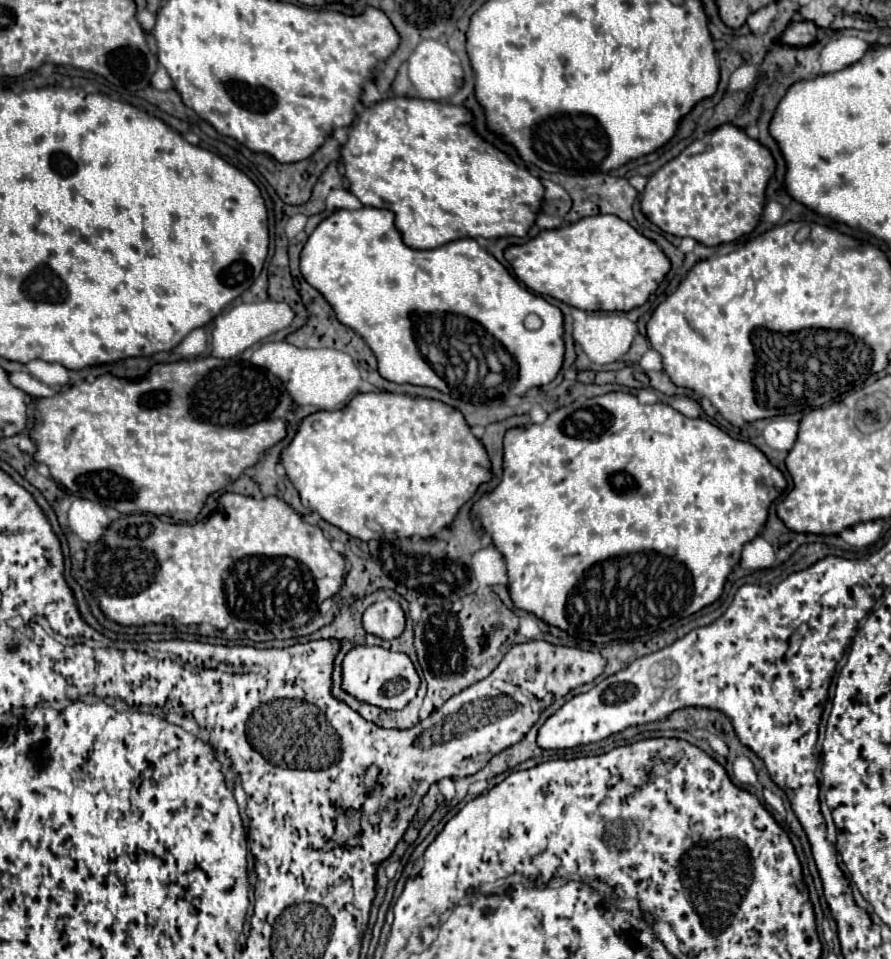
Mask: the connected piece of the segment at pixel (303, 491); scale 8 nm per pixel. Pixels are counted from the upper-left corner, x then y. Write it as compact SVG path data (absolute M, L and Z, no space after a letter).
M365 392L365 394L355 394L353 400L341 408L341 410L333 410L333 412L313 412L309 416L305 416L291 440L291 444L281 450L279 454L287 478L289 482L295 486L295 490L299 492L301 504L313 512L319 512L321 518L337 528L341 528L343 532L361 538L361 540L371 540L371 538L383 538L385 536L415 536L419 534L421 538L431 538L433 534L437 534L439 530L447 528L447 524L451 524L451 520L455 518L457 510L477 492L479 484L487 482L491 478L491 462L487 458L487 452L483 448L483 444L471 434L463 414L453 408L447 406L439 400L431 400L431 398L413 398L413 396L405 396L405 394L393 394L393 392Z

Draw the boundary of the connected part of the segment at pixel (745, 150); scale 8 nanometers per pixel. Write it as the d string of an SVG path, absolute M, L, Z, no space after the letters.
M723 124L703 140L691 142L679 156L649 176L647 186L641 192L641 212L663 232L673 236L691 236L705 246L735 242L757 226L765 206L765 186L773 172L775 160L765 146L749 138L741 128Z

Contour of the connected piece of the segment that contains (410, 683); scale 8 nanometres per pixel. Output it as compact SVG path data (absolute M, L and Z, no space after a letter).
M357 646L343 660L343 690L361 702L369 702L385 710L401 710L411 698L415 698L417 688L419 674L404 653L391 652L379 646Z

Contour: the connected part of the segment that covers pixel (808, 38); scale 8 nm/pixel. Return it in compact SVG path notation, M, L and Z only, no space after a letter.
M797 20L785 28L779 40L789 46L809 46L815 42L815 38L817 38L817 26L807 20Z

